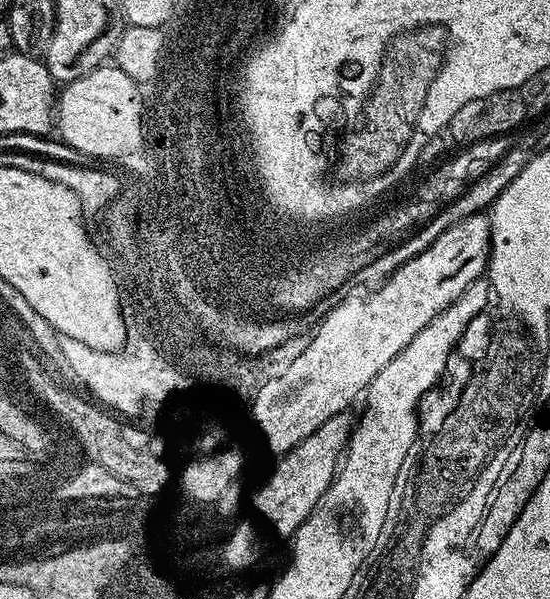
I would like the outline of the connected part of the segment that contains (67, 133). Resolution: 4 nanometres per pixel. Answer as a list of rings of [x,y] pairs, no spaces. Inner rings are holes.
[[[100,66],[89,74],[76,80],[66,81],[57,96],[57,103],[53,109],[54,119],[57,121],[57,132],[63,135],[63,140],[71,148],[84,152],[87,156],[100,156],[107,160],[110,156],[130,158],[140,144],[138,117],[144,97],[141,95],[140,85],[136,77],[131,77],[123,68],[107,68]]]

